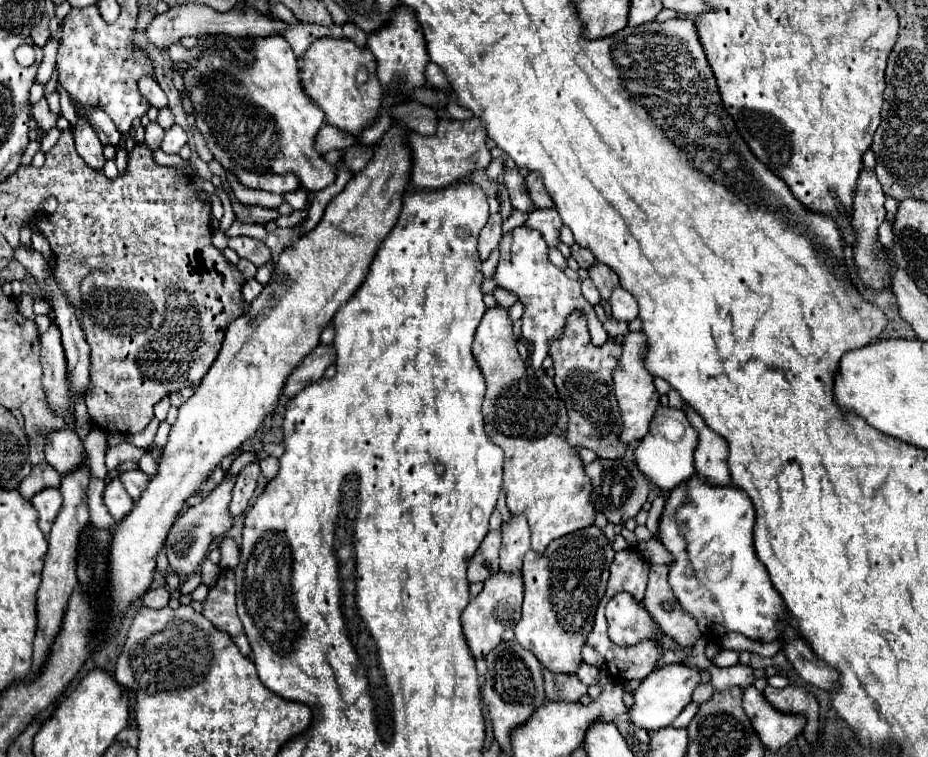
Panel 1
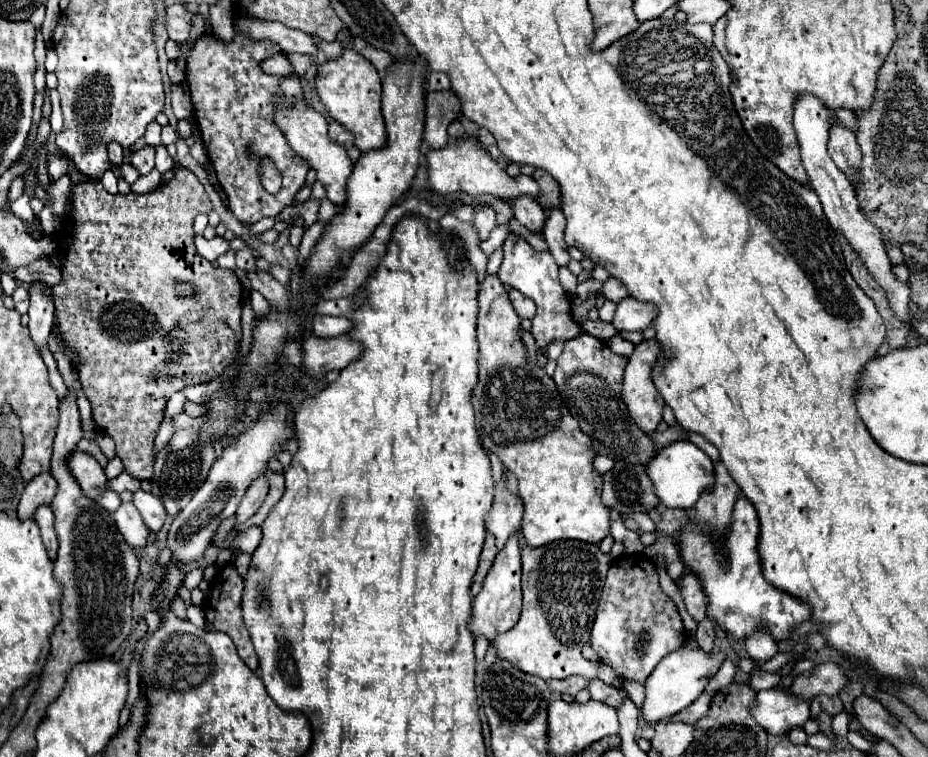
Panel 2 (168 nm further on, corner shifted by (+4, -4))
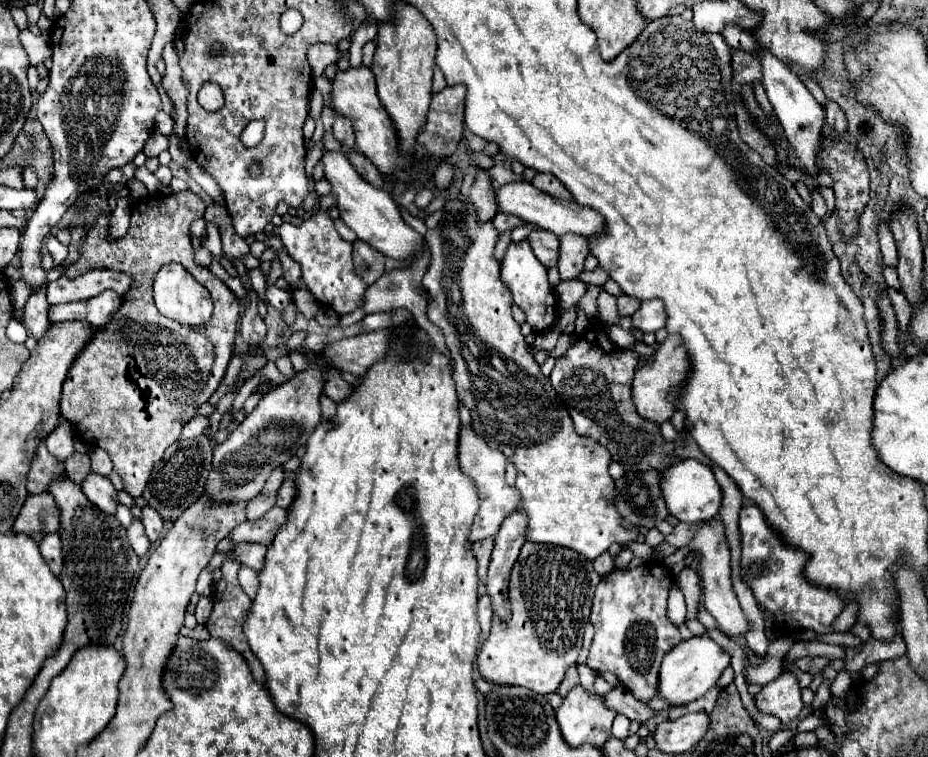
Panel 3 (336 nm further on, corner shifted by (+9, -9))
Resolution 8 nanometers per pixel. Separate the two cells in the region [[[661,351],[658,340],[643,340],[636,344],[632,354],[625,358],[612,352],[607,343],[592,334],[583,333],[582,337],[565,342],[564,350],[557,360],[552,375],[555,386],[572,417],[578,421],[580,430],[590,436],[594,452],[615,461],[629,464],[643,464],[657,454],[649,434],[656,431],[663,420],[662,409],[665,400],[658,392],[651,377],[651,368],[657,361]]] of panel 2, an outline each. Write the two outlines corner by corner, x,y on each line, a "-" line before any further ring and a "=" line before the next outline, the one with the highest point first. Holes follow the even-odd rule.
583,333
582,337
565,342
564,350
557,360
557,366
552,375
555,386
572,417
578,421
580,430
590,436
594,452
599,456
606,456
615,461
629,464
643,464
657,454
649,435
642,433
631,422
626,404
622,401
623,371
627,358
612,352
607,343
592,334
=
643,340
636,344
632,354
628,356
626,367
623,371
623,385
621,398
628,409
628,415
638,429
644,434
651,434
656,431
659,422
663,420
662,409
665,400
658,392
651,377
651,368
657,361
661,351
658,340

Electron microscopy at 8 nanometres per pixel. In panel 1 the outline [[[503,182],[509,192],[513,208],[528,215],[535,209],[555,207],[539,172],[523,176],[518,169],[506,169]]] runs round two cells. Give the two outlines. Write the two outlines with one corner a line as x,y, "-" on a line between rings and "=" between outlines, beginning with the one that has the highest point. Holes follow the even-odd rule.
506,169
505,171
503,182
508,189
512,207
528,215
530,211
535,210
535,207
527,190
525,176
518,169
=
529,172
528,176
525,176
525,179
527,190
535,209
555,207
550,193
543,182
542,175
539,172

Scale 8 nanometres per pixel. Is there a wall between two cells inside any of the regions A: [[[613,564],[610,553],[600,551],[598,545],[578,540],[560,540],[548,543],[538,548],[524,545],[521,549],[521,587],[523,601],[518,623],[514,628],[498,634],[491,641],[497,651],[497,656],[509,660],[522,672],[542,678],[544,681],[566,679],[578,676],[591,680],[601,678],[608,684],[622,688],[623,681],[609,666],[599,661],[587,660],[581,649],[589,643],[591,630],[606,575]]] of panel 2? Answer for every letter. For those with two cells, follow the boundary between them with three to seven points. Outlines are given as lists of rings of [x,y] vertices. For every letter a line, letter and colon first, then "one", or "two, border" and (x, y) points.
A: one

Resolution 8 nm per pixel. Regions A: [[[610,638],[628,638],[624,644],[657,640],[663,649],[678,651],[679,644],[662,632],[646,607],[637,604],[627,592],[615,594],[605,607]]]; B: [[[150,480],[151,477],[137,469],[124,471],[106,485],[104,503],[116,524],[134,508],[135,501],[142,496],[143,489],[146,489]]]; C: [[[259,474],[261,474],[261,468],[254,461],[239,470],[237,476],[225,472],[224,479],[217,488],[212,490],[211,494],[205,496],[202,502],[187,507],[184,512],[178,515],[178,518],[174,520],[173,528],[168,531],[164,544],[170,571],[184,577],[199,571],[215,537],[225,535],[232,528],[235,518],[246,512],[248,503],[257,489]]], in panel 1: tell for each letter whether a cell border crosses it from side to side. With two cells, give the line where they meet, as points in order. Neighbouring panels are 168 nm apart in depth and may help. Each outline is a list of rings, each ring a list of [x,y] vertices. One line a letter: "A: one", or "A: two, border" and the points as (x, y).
A: one
B: two, border (119, 477), (118, 480), (134, 501)
C: two, border (237, 476), (228, 504), (228, 511), (235, 517)

